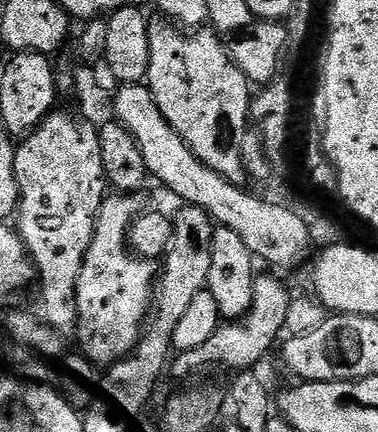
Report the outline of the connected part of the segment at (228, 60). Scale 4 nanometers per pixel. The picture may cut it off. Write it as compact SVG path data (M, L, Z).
M153 18L149 22L151 62L147 86L153 91L153 98L159 108L202 160L206 161L208 156L227 156L227 146L224 144L225 128L244 129L245 119L248 121L251 116L251 81L233 60L230 49L227 44L225 48L224 42L221 41L224 39L216 31L197 30L194 31L197 32L194 36L184 36L180 27L174 26L168 19L160 19Z

